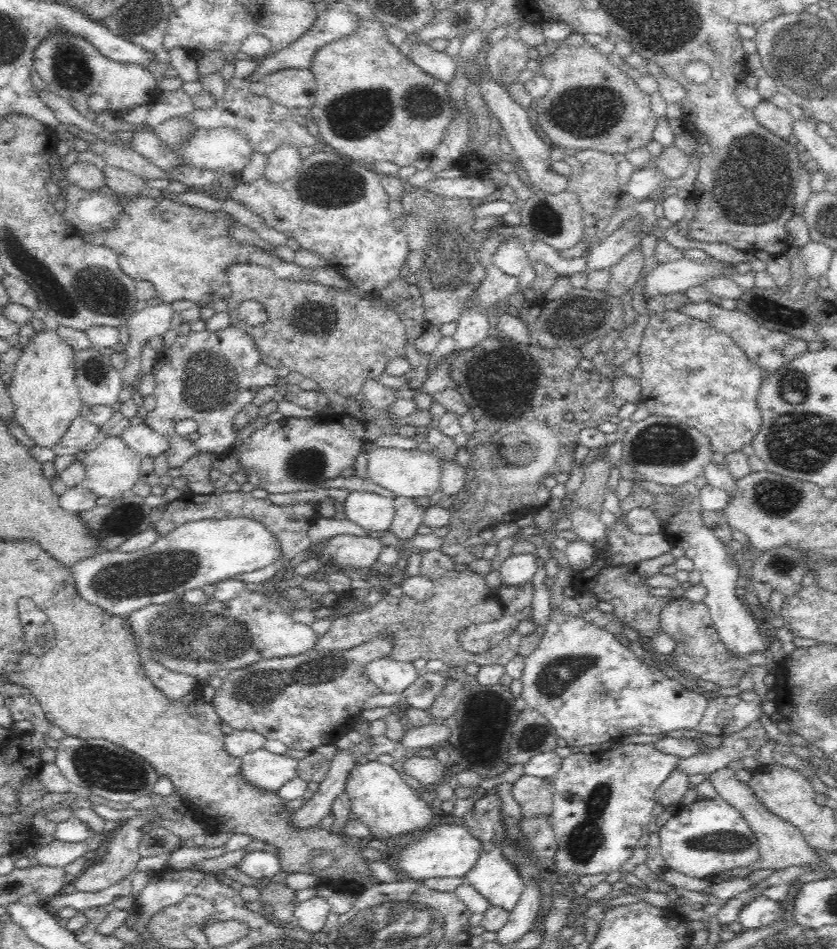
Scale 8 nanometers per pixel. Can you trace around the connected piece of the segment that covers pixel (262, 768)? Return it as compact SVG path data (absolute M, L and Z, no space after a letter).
M262 748L240 759L240 773L242 779L252 787L266 793L276 793L297 776L297 760Z

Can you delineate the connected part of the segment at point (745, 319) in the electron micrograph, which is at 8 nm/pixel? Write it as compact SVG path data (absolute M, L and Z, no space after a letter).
M714 299L699 303L689 302L688 304L684 304L684 306L680 306L678 311L694 320L708 323L714 330L730 335L734 343L744 351L744 354L746 354L750 360L758 363L758 366L762 368L764 373L772 373L774 370L782 368L786 362L790 362L790 359L805 353L808 348L808 342L805 340L792 338L783 332L768 330L768 328L758 325L754 319L738 311L738 309L727 310L717 306L716 300Z

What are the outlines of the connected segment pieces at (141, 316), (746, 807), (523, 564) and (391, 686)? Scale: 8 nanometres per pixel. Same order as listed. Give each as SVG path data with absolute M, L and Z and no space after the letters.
M162 303L157 306L147 306L128 318L124 324L129 334L125 345L127 356L126 366L120 371L124 385L130 385L140 374L142 351L149 345L154 336L162 337L171 327L173 313L170 305Z
M731 765L724 766L720 770L715 770L712 774L707 775L706 778L712 783L717 796L738 810L742 815L742 819L748 823L750 830L756 837L759 853L758 860L751 866L718 873L716 877L728 877L730 880L734 880L734 878L744 878L758 870L778 871L790 866L814 867L814 871L821 868L820 856L817 856L812 847L804 841L804 837L802 837L800 831L793 824L770 812L764 806L762 799L753 793L753 790L749 787L749 783L736 778L736 770L732 770Z
M517 554L510 555L498 569L506 586L519 587L526 583L532 584L538 567L536 555Z
M390 655L376 658L363 670L370 682L384 694L402 694L412 682L418 682L420 677L412 663L402 663Z

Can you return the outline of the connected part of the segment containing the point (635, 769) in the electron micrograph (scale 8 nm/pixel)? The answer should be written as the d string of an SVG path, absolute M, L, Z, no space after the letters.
M616 743L607 748L602 748L600 752L594 754L584 754L584 753L571 753L567 757L563 758L560 770L553 776L553 788L552 788L552 806L551 812L549 814L553 831L555 832L555 837L557 840L557 850L556 855L552 861L554 868L562 874L563 876L575 874L576 877L582 878L582 876L591 876L601 873L612 873L618 871L624 863L626 863L630 857L633 855L640 838L644 834L649 834L647 831L648 824L652 823L652 811L654 806L657 804L655 794L657 793L657 788L661 787L664 782L667 781L667 778L670 776L670 773L677 768L678 763L680 762L679 756L674 756L673 754L664 754L659 750L654 748L652 743L648 744L627 744L623 745Z

